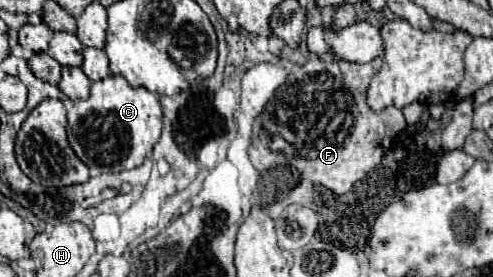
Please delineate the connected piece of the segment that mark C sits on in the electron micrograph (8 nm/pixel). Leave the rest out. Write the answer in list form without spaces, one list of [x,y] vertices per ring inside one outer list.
[[[107,76],[103,80],[91,82],[91,96],[87,100],[75,100],[73,108],[67,112],[67,138],[81,162],[89,168],[99,168],[101,172],[123,172],[143,164],[145,154],[153,150],[161,136],[161,104],[159,96],[145,88],[131,88],[121,76]]]

